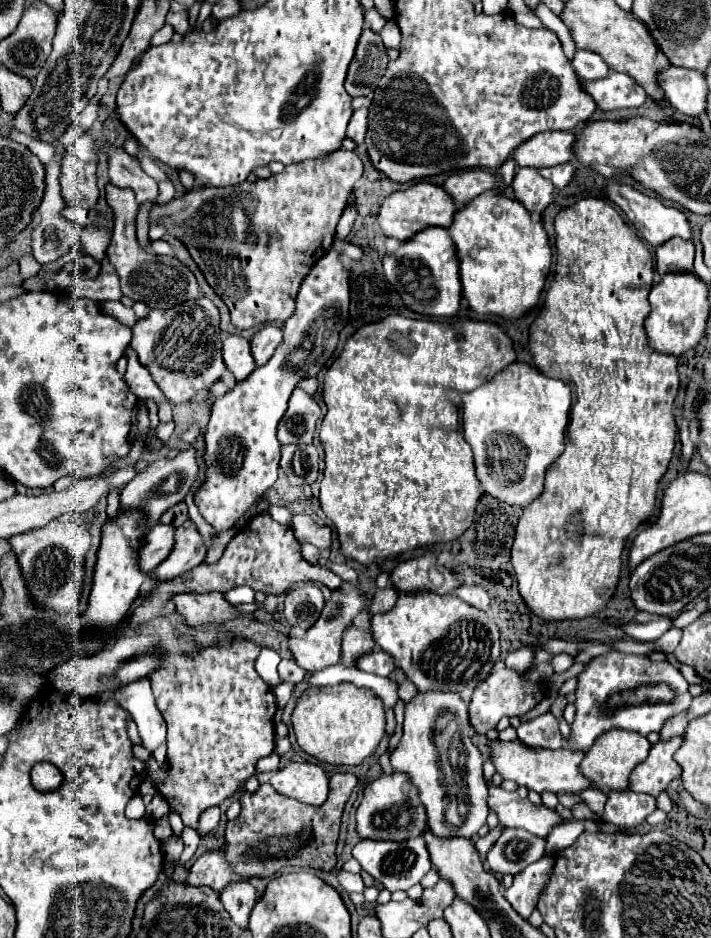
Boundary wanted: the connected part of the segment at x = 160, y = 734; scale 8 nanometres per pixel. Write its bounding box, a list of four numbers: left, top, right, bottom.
[89,679,165,753]

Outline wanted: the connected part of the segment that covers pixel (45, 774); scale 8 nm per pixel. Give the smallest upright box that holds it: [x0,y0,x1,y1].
[31,761,63,793]

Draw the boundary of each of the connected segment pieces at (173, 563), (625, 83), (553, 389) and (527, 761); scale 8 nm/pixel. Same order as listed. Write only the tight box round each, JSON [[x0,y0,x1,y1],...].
[[151,519,205,583],[583,71,647,111],[463,363,571,507],[487,739,591,793]]

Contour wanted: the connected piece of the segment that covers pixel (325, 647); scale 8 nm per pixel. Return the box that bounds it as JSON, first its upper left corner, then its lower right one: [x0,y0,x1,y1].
[289,581,369,671]

